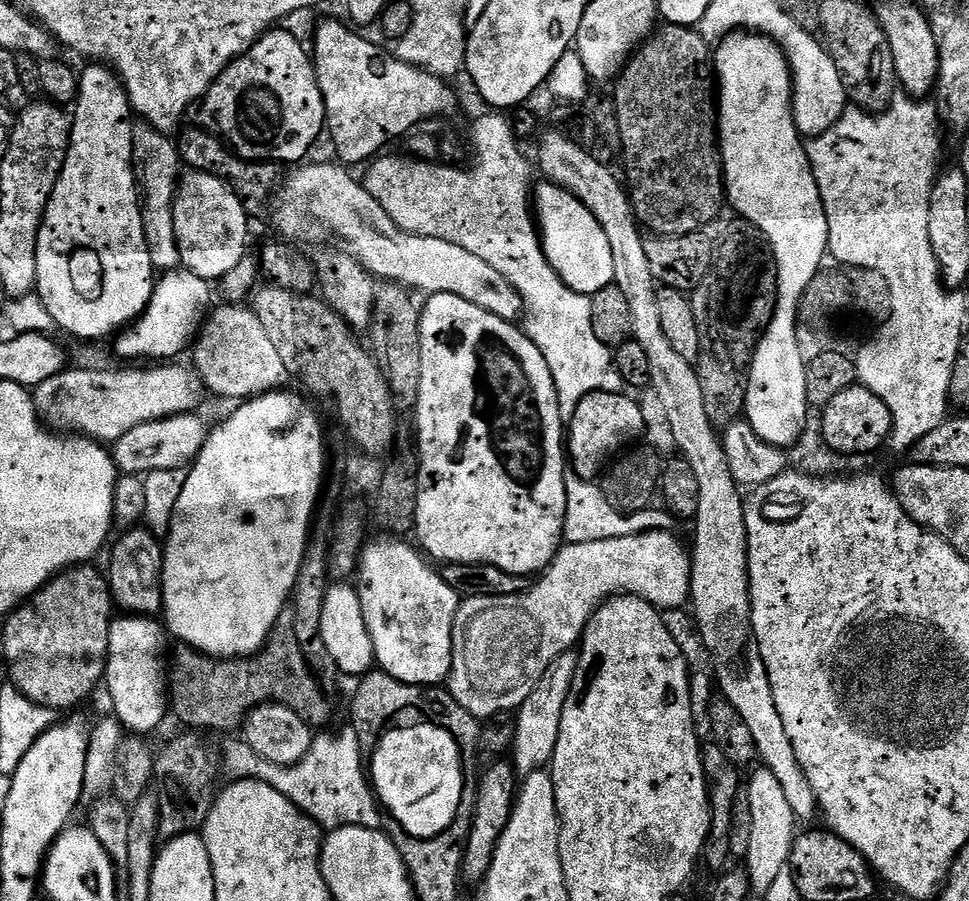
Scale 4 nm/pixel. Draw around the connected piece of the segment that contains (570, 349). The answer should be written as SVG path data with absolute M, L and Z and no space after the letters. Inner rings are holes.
M504 114L488 115L492 116L482 117L472 128L476 138L474 154L480 158L480 165L473 172L463 172L463 167L449 166L443 162L419 158L403 160L400 156L381 154L367 165L368 173L362 176L362 183L378 206L382 206L382 210L394 218L399 228L410 234L442 238L442 242L454 242L454 246L470 250L470 254L482 258L482 262L490 262L490 266L494 266L494 270L498 270L498 274L502 274L502 278L506 278L506 282L518 290L526 309L526 331L534 346L542 350L546 366L550 366L558 394L560 418L567 422L574 418L574 410L578 410L578 402L582 402L586 394L601 391L605 387L604 379L608 372L610 376L614 368L614 352L598 342L598 334L594 334L592 298L570 290L570 286L562 282L546 258L542 237L534 219L534 168L528 165L527 158L520 153L522 144L514 131L513 121L509 117L507 120Z

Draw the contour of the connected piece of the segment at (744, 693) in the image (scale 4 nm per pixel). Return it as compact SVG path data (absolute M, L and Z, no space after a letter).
M553 130L553 132L548 132L544 137L541 135L540 149L537 150L536 156L540 159L540 168L538 164L538 172L544 175L543 179L549 184L557 184L559 188L564 188L568 192L573 192L576 197L582 201L583 204L594 214L594 218L598 218L598 222L602 226L602 230L606 230L606 238L610 241L610 248L614 250L614 283L618 286L618 290L622 290L622 295L626 298L626 303L630 306L630 314L634 318L634 326L632 327L632 335L642 346L642 350L646 350L647 356L650 358L650 370L652 371L652 382L650 385L651 391L656 391L656 396L660 399L660 408L664 411L664 416L668 419L668 428L672 431L672 440L676 443L676 448L679 455L686 462L690 462L690 466L694 470L694 474L698 477L698 514L694 521L694 527L696 527L696 541L691 541L690 544L690 555L692 558L692 594L690 597L690 608L696 611L696 628L700 631L700 640L704 643L704 648L708 651L708 656L712 659L712 668L716 671L716 680L720 683L719 695L723 699L730 702L730 706L734 706L734 710L738 710L738 714L746 722L746 726L750 730L751 736L754 738L754 746L756 747L756 754L759 763L763 767L770 770L770 774L774 774L774 778L778 778L779 785L782 786L783 793L786 794L786 799L790 802L790 810L796 815L797 821L804 822L804 820L817 819L818 816L818 805L816 802L816 795L814 790L810 786L810 778L806 778L806 774L802 770L802 766L798 762L798 754L794 754L794 746L790 742L790 738L786 734L786 726L782 726L782 714L778 714L778 706L774 702L774 690L770 686L770 678L768 677L768 671L766 666L762 662L762 654L760 653L760 647L756 645L756 637L752 634L752 599L750 598L750 590L748 589L748 535L746 534L746 518L744 517L744 501L745 497L742 493L742 488L736 483L734 475L731 474L730 464L727 462L726 452L724 450L724 442L721 433L718 429L711 424L710 418L706 416L705 403L702 400L702 389L699 385L698 374L693 364L686 362L686 358L682 358L674 351L674 346L670 346L670 341L666 338L666 333L662 331L662 321L660 317L660 312L658 310L658 298L660 297L660 292L658 291L658 285L654 274L650 270L650 262L646 259L646 250L644 249L645 237L640 236L642 233L641 225L638 223L636 218L636 213L632 211L632 201L626 191L625 185L622 183L621 177L616 176L603 164L600 160L595 160L591 155L593 154L589 149L578 146L574 143L569 136L564 135L563 132L559 130Z

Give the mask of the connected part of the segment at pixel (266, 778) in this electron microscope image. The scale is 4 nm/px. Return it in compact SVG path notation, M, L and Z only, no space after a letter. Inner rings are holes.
M350 726L345 727L345 732L327 732L313 739L306 758L289 765L262 758L243 738L228 740L222 747L223 775L232 780L257 780L274 786L278 794L290 798L321 829L346 826L379 829L382 808L366 775L366 759L360 752L358 734Z

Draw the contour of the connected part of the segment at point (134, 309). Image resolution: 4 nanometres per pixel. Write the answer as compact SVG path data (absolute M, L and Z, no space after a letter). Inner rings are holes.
M100 62L89 63L89 68L85 72L79 73L80 94L76 98L74 105L74 115L72 121L72 139L68 146L68 162L65 164L62 174L52 191L52 197L48 203L48 209L44 215L44 221L38 234L38 270L36 271L35 295L39 296L42 306L54 318L56 328L65 328L68 332L73 332L80 340L100 340L103 336L111 337L119 333L121 329L132 323L144 313L144 308L150 302L154 287L154 269L150 262L150 250L146 250L146 234L142 226L142 197L138 191L136 174L132 166L132 125L134 123L134 113L132 104L128 101L128 92L124 89L124 83L111 68Z

